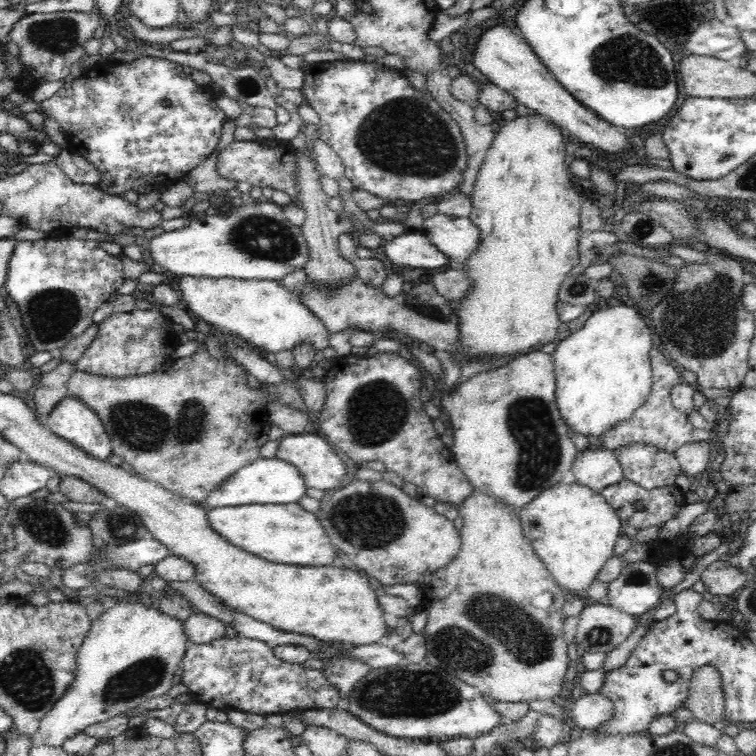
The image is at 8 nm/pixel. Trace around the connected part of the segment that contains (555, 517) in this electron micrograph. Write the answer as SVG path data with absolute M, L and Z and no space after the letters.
M560 482L556 486L542 490L541 494L518 512L525 537L546 565L546 569L557 580L557 584L567 595L587 596L589 585L597 579L598 572L604 568L604 563L615 555L614 545L623 533L621 519L614 508L606 503L605 496L577 482L574 484Z

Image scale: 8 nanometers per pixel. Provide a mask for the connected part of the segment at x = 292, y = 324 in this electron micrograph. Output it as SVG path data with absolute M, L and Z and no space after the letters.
M182 277L179 282L181 296L186 300L187 310L196 318L205 320L210 325L216 325L220 329L227 330L231 334L249 342L251 346L264 352L284 352L292 350L298 344L311 344L317 350L324 350L329 346L331 332L324 322L315 315L298 295L284 288L284 284L278 284L274 279L250 279L236 278L198 278Z

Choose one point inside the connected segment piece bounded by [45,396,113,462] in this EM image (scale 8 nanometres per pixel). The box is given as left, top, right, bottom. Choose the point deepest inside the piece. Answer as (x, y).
(71, 420)

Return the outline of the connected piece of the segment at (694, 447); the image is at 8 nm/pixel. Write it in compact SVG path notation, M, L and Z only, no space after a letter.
M692 442L674 452L682 473L688 477L709 470L714 460L712 442Z

